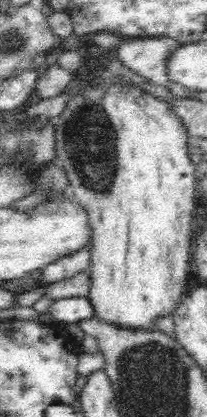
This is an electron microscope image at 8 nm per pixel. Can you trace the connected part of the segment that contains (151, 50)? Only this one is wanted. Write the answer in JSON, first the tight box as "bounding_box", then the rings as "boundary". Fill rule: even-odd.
{"bounding_box":[116,37,182,86],"boundary":[[[168,37],[131,38],[116,50],[122,65],[143,77],[146,82],[164,86],[166,58],[168,58],[170,50],[174,50],[178,46],[182,46],[180,41]]]}

